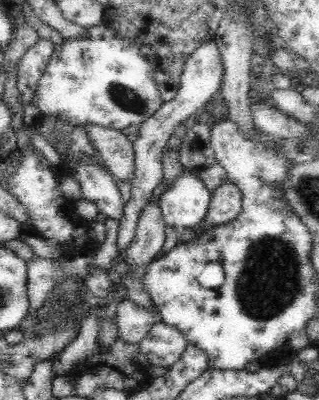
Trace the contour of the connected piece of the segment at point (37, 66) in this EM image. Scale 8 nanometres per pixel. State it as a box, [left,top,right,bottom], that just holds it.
[17,39,53,111]

